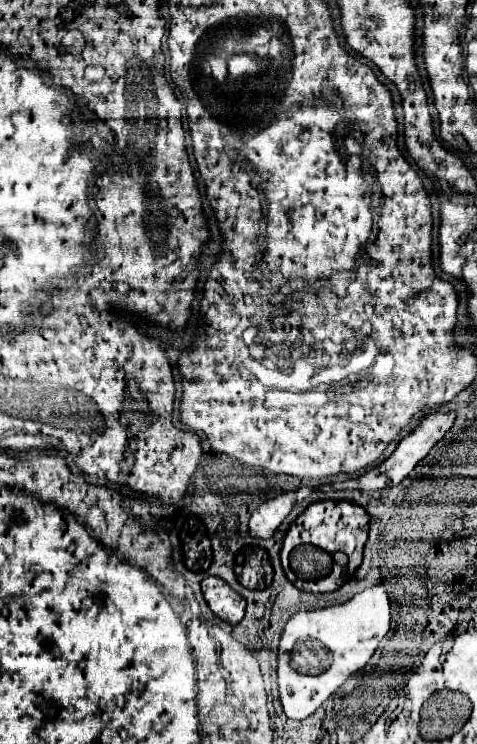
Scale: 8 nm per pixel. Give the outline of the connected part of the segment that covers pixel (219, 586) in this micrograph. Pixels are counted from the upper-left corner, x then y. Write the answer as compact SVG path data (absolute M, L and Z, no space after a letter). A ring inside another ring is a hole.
M206 576L202 580L202 592L204 592L204 598L206 598L210 610L218 618L222 618L230 624L238 624L244 618L246 600L236 590L232 590L222 578Z

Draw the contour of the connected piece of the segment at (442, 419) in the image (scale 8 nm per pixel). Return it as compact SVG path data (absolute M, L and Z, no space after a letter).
M442 410L428 412L428 414L420 420L420 424L418 424L408 436L404 436L404 438L400 440L400 444L396 446L394 454L392 454L388 460L384 460L378 468L368 470L364 476L358 476L356 480L346 480L346 482L342 482L340 488L358 488L358 490L372 492L372 490L380 490L380 488L394 486L394 484L402 482L402 480L414 470L414 466L430 452L430 448L432 448L436 442L440 442L440 440L444 438L444 434L452 428L454 420L456 420L456 412L442 412Z

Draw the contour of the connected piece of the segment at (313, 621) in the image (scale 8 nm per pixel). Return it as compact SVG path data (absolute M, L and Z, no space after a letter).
M372 586L344 604L300 610L284 626L278 644L278 690L284 714L290 720L312 716L346 678L366 666L376 646L390 630L390 602L386 588Z

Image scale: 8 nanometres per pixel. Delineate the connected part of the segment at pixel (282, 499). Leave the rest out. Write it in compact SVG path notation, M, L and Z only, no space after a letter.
M308 488L282 492L276 498L262 502L252 512L252 518L250 518L250 534L252 536L258 536L258 538L270 538L276 532L276 528L284 522L284 518L290 514L290 510L296 504L296 500L300 500L300 498L306 496L306 490Z

